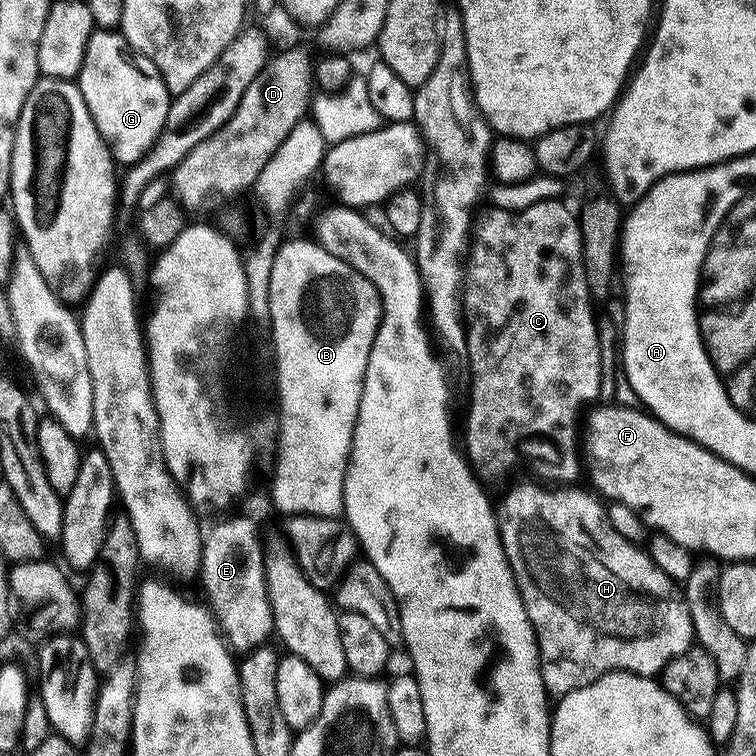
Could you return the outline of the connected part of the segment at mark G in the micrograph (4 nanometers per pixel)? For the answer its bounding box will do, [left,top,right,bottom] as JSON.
[78,30,170,165]

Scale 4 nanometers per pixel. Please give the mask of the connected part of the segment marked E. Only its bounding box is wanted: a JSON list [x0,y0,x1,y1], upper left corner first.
[198,517,274,654]

